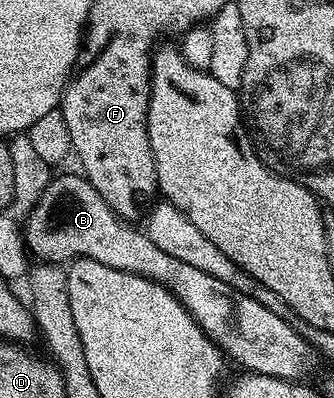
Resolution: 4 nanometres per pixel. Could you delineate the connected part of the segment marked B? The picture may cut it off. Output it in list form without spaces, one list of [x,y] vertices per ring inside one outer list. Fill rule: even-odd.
[[[57,173],[36,207],[27,211],[28,223],[25,221],[22,229],[24,244],[33,259],[44,264],[64,264],[77,258],[93,258],[98,264],[106,264],[106,268],[140,274],[169,290],[187,308],[206,337],[231,361],[233,358],[238,365],[253,370],[256,376],[303,379],[314,351],[303,333],[283,318],[283,313],[266,308],[254,297],[242,296],[239,290],[202,272],[202,268],[194,268],[194,264],[162,252],[143,229],[135,230],[131,221],[114,213],[83,173],[75,173]]]

